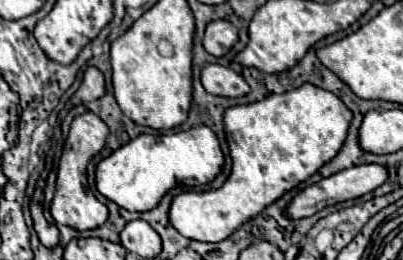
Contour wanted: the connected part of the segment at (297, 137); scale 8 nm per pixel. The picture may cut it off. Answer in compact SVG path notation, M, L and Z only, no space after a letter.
M302 84L300 88L282 94L270 94L260 102L228 108L224 112L224 128L232 156L232 174L218 190L178 194L170 206L170 224L190 240L200 240L200 242L226 240L236 228L240 228L244 222L260 214L268 204L278 200L284 192L308 180L314 172L320 170L322 164L330 162L342 148L350 122L352 122L352 112L344 106L344 102L332 92L326 92L312 84Z

